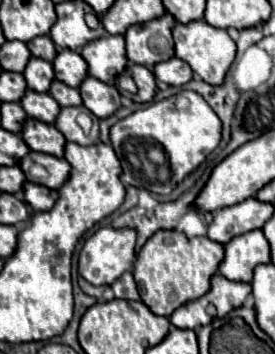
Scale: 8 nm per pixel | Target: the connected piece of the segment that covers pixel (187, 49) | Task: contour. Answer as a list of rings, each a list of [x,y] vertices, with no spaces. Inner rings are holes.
[[[192,20],[188,24],[176,22],[172,36],[174,36],[176,56],[184,60],[204,82],[210,82],[212,86],[218,86],[218,82],[224,82],[224,76],[236,56],[236,44],[226,30],[214,28],[206,20]]]

